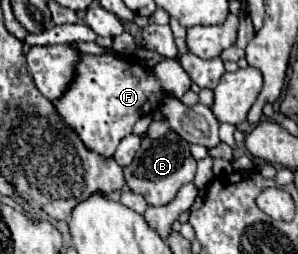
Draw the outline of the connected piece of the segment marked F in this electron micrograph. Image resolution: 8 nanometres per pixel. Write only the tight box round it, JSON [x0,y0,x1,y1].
[55,55,191,157]

